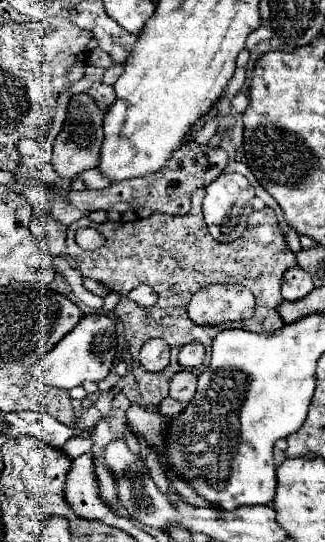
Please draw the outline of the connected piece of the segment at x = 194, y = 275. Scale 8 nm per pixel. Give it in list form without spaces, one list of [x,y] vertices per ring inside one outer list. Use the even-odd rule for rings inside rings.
[[[194,194],[194,198],[196,204],[184,216],[152,212],[148,218],[138,218],[134,222],[108,220],[104,224],[94,224],[88,218],[80,218],[78,222],[68,226],[68,236],[66,236],[68,254],[76,260],[82,276],[96,280],[122,296],[114,312],[122,320],[126,330],[128,350],[134,361],[132,372],[140,394],[144,402],[152,406],[158,406],[169,396],[170,378],[176,372],[184,370],[184,366],[178,364],[178,352],[184,344],[202,342],[206,350],[203,371],[209,366],[212,340],[216,338],[218,332],[216,328],[198,328],[196,324],[190,324],[186,316],[186,308],[196,290],[210,284],[244,284],[256,296],[256,314],[246,322],[234,322],[232,328],[244,328],[250,332],[274,332],[284,326],[284,322],[276,314],[276,306],[282,302],[280,280],[290,266],[296,266],[296,260],[294,260],[294,252],[288,248],[284,240],[274,210],[264,208],[262,212],[252,212],[242,238],[238,238],[234,244],[218,244],[208,234],[206,224],[202,220],[202,210],[198,204],[202,196]],[[82,226],[92,226],[98,232],[102,232],[106,236],[106,244],[94,252],[78,248],[74,242],[74,234]],[[140,284],[148,284],[158,294],[154,306],[140,308],[136,302],[126,298],[126,294]],[[150,338],[164,338],[170,344],[170,363],[159,374],[146,372],[138,361],[140,344],[148,342]]]

